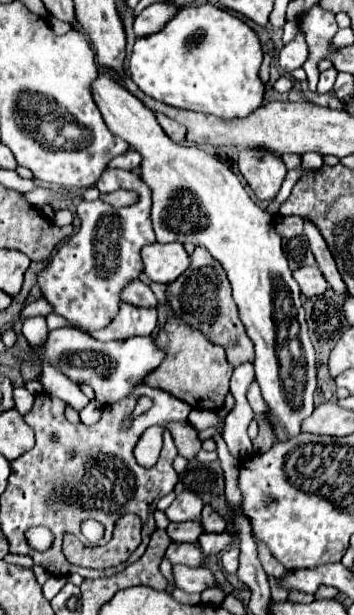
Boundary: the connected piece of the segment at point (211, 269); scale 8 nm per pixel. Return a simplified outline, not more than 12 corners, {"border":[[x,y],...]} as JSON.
{"border":[[202,246],[166,290],[174,314],[252,362],[224,268]]}

